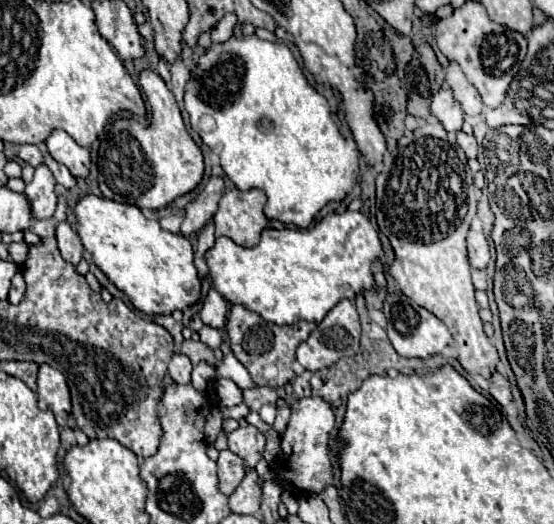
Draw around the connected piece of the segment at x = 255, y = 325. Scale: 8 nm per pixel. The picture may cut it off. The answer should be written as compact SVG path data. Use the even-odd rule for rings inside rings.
M231 305L231 313L227 319L227 333L229 333L229 345L233 355L237 357L239 363L243 363L243 367L251 373L251 379L255 381L255 385L265 385L265 387L283 387L287 381L291 381L293 371L291 371L291 363L295 361L295 349L301 341L305 341L309 337L309 333L315 329L315 323L309 321L299 321L293 325L285 325L279 327L275 323L265 321L263 317L259 317L257 313L247 311L243 305ZM269 367L277 367L277 373L273 375L273 379L265 377L265 371Z

